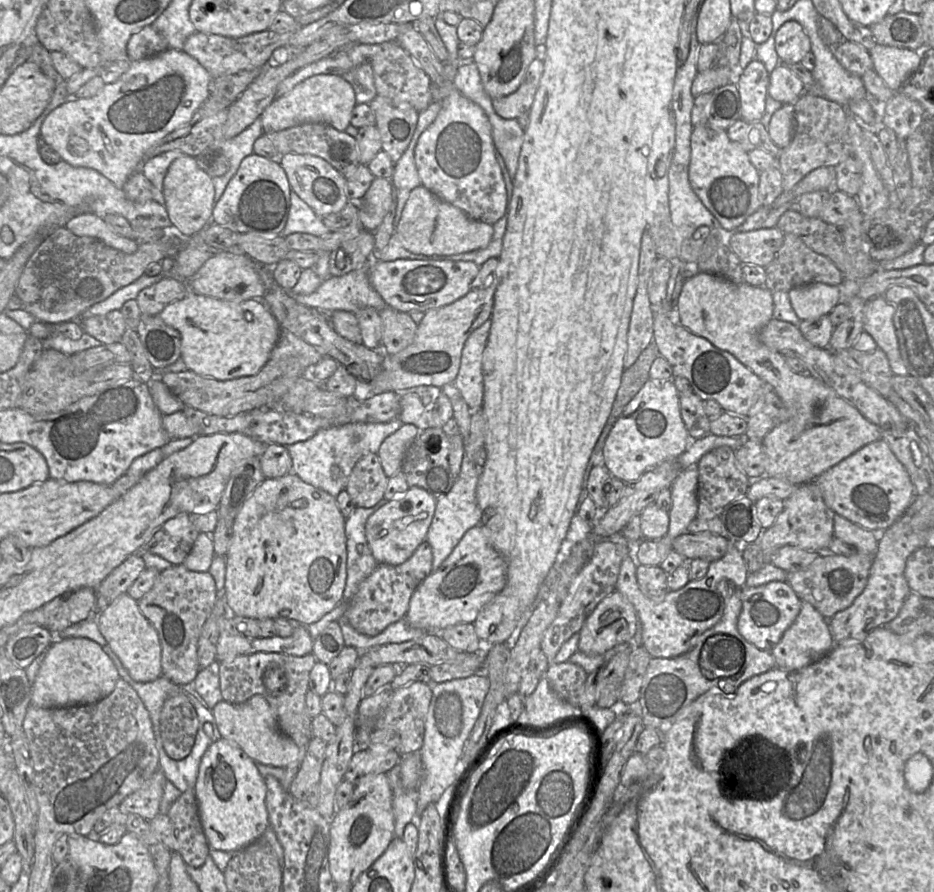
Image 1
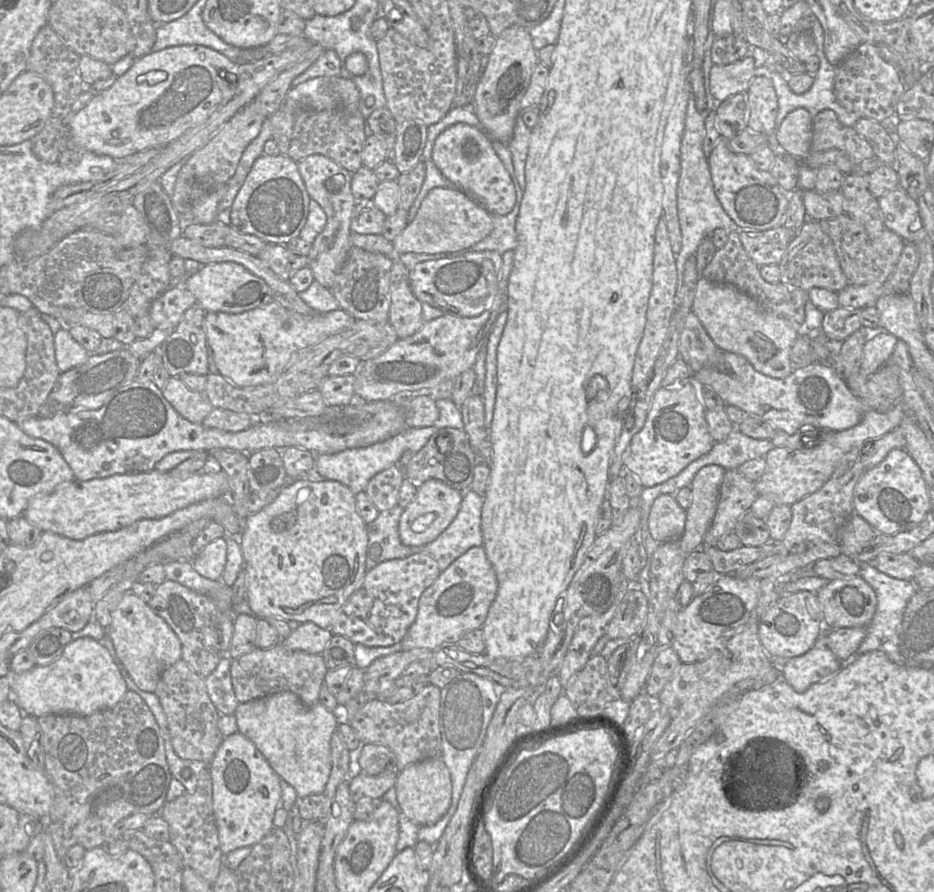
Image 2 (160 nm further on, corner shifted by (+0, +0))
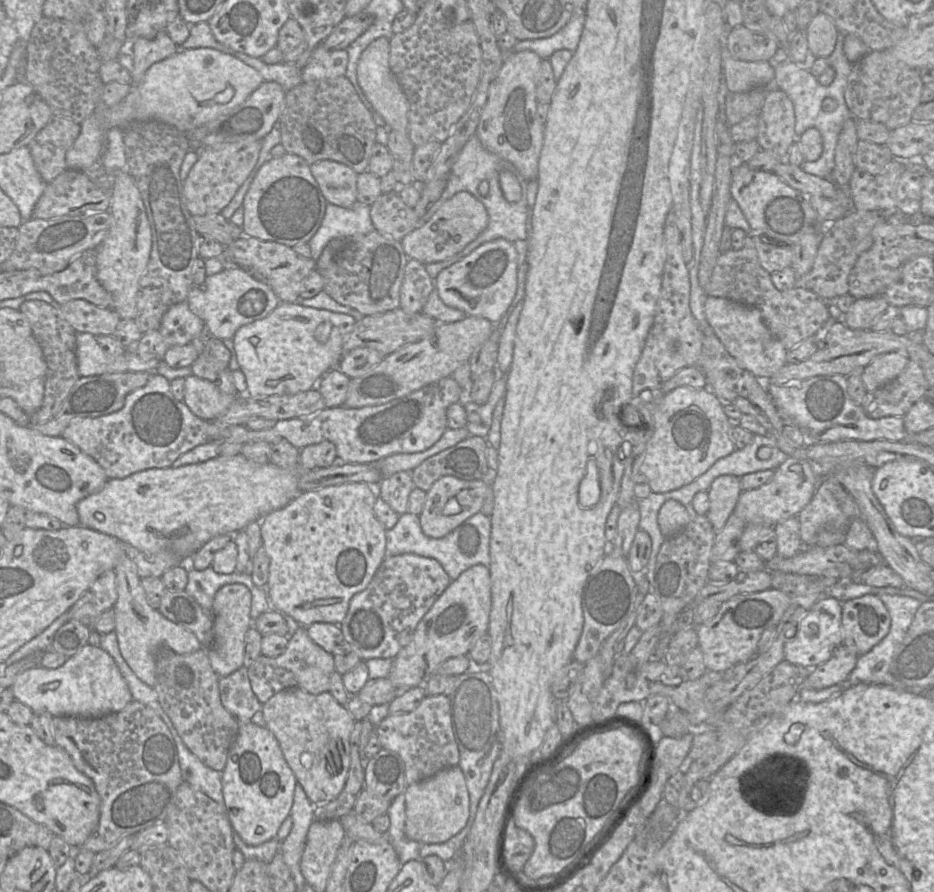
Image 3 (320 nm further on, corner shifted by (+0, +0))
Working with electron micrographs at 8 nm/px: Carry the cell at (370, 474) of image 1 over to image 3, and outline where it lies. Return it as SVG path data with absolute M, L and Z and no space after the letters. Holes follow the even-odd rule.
M399 471L382 478L376 487L379 497L399 515L408 512L408 498L413 488L414 483L408 471Z

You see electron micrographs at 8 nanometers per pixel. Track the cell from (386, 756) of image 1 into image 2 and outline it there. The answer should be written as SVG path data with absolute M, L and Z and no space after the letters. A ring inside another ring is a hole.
M385 771L379 775L358 773L350 779L350 794L356 803L362 797L370 797L373 800L383 798L385 793L395 786L398 771Z

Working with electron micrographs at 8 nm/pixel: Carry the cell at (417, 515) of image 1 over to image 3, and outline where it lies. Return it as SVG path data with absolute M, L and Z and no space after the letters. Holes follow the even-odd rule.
M443 476L426 492L426 499L419 521L423 533L430 538L446 536L474 514L481 512L488 485L483 479L462 480L455 476Z

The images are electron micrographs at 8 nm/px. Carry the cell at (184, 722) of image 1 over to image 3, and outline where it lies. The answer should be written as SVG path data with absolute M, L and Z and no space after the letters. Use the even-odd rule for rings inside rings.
M161 647L155 661L154 689L161 707L190 752L206 766L222 772L239 725L221 703L219 677L214 673L208 650L200 648L193 653L177 654Z

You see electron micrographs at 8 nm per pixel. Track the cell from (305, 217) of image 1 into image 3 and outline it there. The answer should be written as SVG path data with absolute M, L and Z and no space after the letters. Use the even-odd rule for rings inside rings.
M327 202L321 225L308 242L311 258L316 262L325 246L334 239L349 239L373 230L370 205L356 203L344 208Z

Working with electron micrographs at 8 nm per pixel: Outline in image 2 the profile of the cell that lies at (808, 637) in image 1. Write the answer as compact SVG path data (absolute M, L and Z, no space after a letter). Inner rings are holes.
M821 634L806 653L787 659L781 672L782 679L794 690L805 692L812 685L832 677L842 668L842 661L828 648L826 636Z

